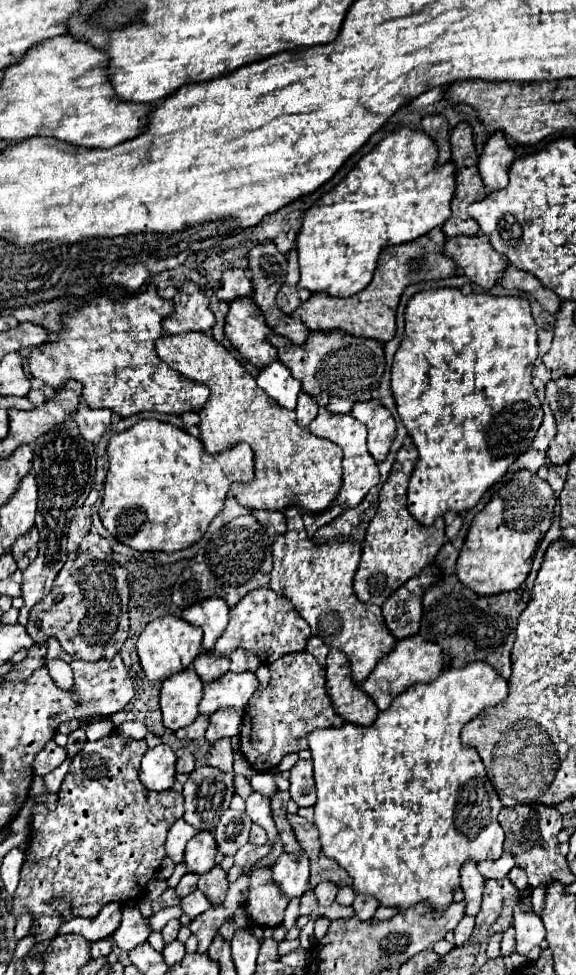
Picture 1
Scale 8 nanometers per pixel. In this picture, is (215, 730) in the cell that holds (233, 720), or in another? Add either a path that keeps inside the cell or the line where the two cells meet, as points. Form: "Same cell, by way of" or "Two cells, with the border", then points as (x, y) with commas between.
Same cell, by way of (220, 725)

